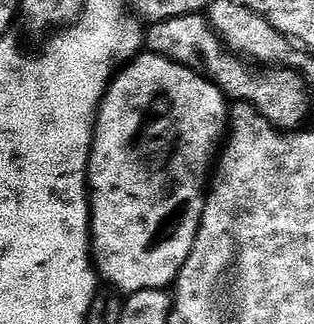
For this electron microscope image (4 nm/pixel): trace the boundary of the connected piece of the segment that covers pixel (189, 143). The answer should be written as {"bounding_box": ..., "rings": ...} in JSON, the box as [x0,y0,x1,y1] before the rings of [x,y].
{"bounding_box":[88,52,230,295],"rings":[[[151,52],[141,53],[123,67],[108,85],[108,91],[100,102],[100,113],[96,115],[96,125],[92,135],[92,154],[88,158],[88,193],[90,195],[90,241],[92,243],[92,261],[96,273],[104,278],[109,287],[123,292],[125,295],[143,290],[163,290],[171,287],[186,264],[190,252],[194,248],[196,233],[204,215],[206,187],[210,182],[210,171],[218,154],[218,147],[226,134],[230,122],[230,106],[222,91],[203,74],[186,68],[182,64],[172,62]]]}

